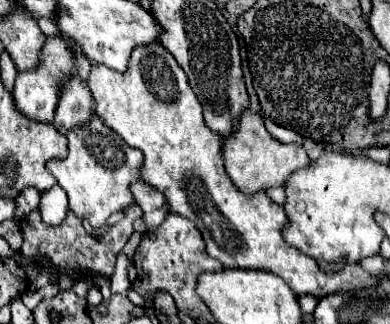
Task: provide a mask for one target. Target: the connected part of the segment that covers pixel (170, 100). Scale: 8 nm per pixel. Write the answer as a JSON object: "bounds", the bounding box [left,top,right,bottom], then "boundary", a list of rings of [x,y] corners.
{"bounds":[89,42,357,296],"boundary":[[[159,42],[141,46],[133,50],[129,70],[127,72],[115,72],[111,68],[105,68],[103,64],[95,64],[89,74],[89,90],[95,98],[95,112],[103,118],[103,122],[113,128],[129,146],[139,148],[143,152],[143,166],[141,166],[141,178],[151,184],[153,188],[167,188],[165,200],[171,204],[171,212],[189,218],[199,232],[203,234],[203,240],[207,244],[207,254],[215,260],[219,260],[225,268],[263,268],[277,276],[281,276],[289,288],[299,294],[313,294],[313,296],[325,296],[335,290],[353,290],[357,286],[341,286],[343,282],[335,278],[335,274],[327,274],[319,268],[319,264],[299,252],[297,248],[289,246],[283,236],[281,228],[287,224],[287,216],[283,206],[271,202],[265,192],[255,194],[243,194],[237,190],[237,186],[229,180],[223,158],[221,158],[221,136],[213,132],[205,120],[203,110],[193,94],[185,72],[177,64],[171,52],[167,52]]]}

